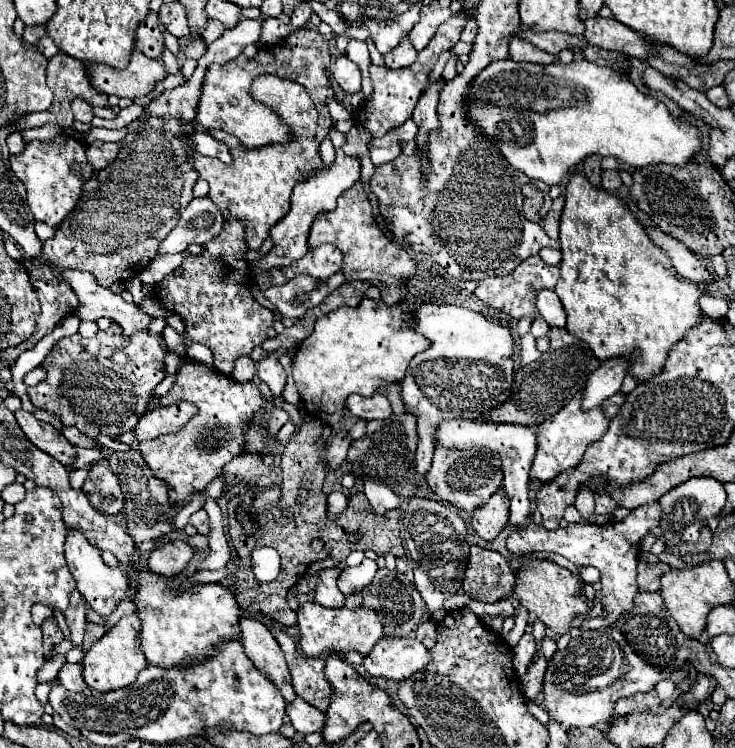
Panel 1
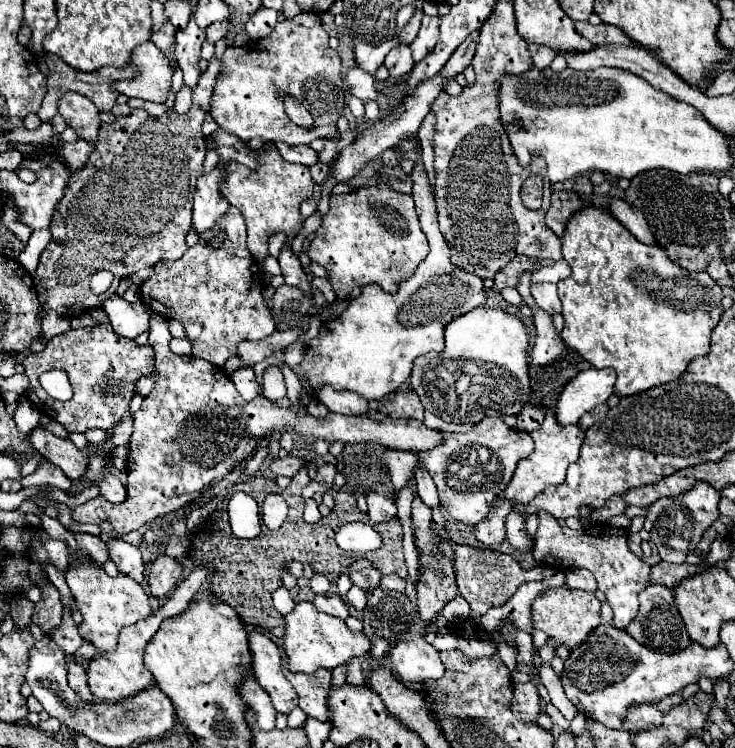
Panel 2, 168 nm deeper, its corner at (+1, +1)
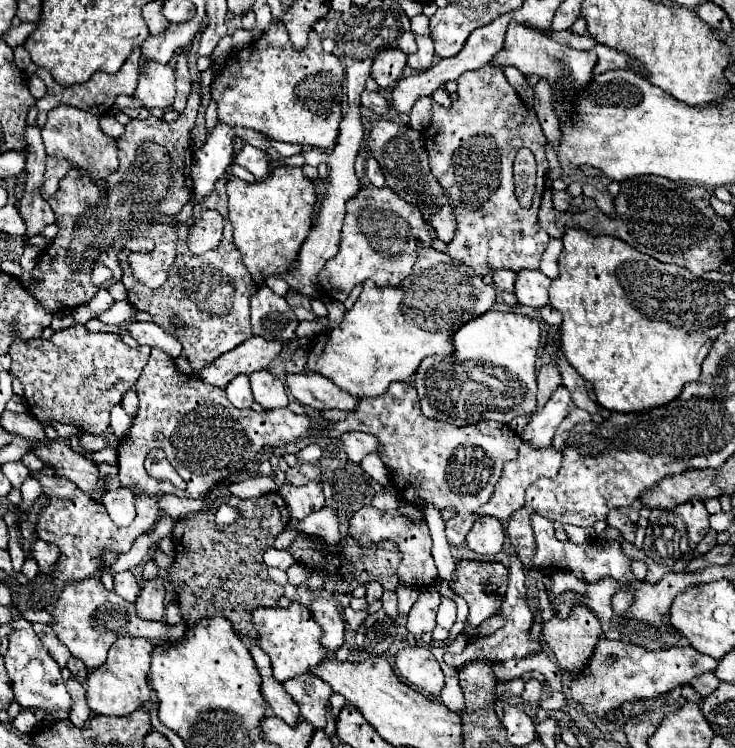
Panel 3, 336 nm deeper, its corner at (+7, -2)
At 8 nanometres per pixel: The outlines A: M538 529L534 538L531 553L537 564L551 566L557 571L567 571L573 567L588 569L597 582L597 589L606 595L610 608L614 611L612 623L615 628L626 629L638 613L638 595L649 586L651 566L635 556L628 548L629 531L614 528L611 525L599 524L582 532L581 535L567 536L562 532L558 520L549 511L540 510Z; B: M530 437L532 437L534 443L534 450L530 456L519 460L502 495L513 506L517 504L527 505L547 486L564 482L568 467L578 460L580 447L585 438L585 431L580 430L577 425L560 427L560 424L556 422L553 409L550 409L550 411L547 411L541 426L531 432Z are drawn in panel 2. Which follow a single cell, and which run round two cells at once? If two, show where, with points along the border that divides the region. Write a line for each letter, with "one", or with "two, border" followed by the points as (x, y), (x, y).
A: one
B: one

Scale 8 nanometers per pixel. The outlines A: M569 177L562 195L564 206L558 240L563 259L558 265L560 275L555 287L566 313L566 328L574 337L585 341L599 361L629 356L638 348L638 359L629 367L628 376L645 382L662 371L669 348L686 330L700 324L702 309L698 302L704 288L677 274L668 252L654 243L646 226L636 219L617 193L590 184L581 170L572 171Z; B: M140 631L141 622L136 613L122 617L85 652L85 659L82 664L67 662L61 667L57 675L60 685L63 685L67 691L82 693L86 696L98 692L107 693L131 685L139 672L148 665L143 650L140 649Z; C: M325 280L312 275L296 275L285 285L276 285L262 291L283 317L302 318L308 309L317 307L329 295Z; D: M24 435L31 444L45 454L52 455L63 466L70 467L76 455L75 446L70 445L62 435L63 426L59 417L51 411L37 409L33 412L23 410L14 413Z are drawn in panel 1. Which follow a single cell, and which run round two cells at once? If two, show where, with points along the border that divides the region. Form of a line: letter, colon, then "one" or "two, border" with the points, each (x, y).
A: one
B: two, border (82, 664), (81, 676), (93, 693)
C: one
D: two, border (32, 414), (40, 420), (48, 422), (61, 434)

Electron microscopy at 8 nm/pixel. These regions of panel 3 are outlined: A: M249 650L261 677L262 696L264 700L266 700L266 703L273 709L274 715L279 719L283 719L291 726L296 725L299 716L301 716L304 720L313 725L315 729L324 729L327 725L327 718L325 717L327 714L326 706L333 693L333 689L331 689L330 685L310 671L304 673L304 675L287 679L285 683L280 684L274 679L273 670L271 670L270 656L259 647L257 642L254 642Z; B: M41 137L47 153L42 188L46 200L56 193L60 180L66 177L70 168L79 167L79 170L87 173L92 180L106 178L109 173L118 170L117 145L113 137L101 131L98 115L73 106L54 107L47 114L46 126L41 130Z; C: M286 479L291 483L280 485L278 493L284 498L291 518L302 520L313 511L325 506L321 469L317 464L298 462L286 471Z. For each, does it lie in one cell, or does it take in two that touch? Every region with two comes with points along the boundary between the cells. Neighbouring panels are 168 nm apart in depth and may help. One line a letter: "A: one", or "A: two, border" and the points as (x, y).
A: two, border (281, 683), (297, 704), (300, 715)
B: two, border (47, 156), (65, 158), (71, 167)
C: two, border (321, 481), (306, 482), (303, 485), (291, 484)

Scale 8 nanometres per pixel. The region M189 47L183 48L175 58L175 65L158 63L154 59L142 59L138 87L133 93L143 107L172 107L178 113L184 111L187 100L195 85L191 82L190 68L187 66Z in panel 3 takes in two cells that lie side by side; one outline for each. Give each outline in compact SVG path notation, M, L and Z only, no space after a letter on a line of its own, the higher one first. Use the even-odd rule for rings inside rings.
M189 47L183 48L182 52L176 55L176 64L173 65L176 91L172 107L180 114L184 111L190 92L195 87L194 83L191 82L190 68L187 66L187 55L189 55Z
M142 59L138 87L133 95L140 99L144 108L170 107L175 91L175 72L171 63Z

